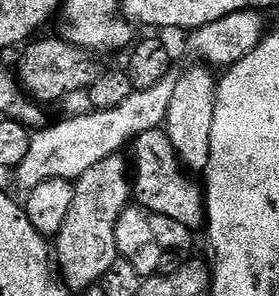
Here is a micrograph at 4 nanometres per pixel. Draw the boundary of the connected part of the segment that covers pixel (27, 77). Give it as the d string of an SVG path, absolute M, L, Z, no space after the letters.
M64 38L39 39L28 42L22 48L23 60L19 63L18 82L21 90L28 100L40 105L47 103L59 103L78 91L86 92L98 81L101 74L101 67L92 52L68 43Z

